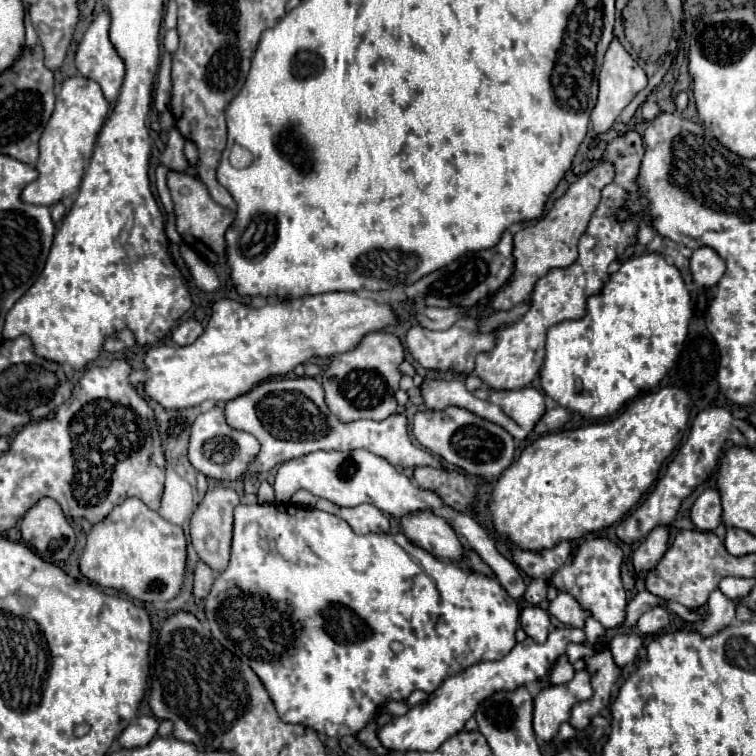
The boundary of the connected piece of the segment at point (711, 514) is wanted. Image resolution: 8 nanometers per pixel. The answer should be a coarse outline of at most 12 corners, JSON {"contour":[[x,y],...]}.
{"contour":[[707,488],[691,508],[699,530],[721,524],[721,496]]}

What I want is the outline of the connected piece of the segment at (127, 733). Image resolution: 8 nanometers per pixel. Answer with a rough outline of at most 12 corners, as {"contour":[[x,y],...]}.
{"contour":[[141,716],[117,738],[121,748],[145,746],[155,738],[157,718]]}

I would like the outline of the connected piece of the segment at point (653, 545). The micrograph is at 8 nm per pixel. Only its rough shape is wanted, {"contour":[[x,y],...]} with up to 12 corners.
{"contour":[[667,526],[653,528],[633,554],[637,572],[651,570],[665,554]]}

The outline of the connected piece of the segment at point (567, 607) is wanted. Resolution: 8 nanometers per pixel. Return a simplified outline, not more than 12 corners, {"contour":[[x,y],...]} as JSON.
{"contour":[[569,592],[549,604],[565,626],[583,628],[591,616]]}

